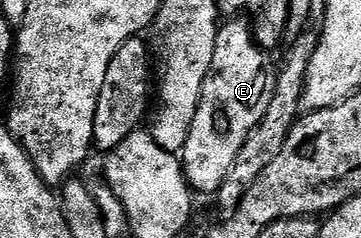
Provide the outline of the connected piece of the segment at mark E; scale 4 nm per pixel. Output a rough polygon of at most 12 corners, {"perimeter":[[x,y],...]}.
{"perimeter":[[220,24],[185,142],[197,193],[221,188],[277,91],[252,26]]}

